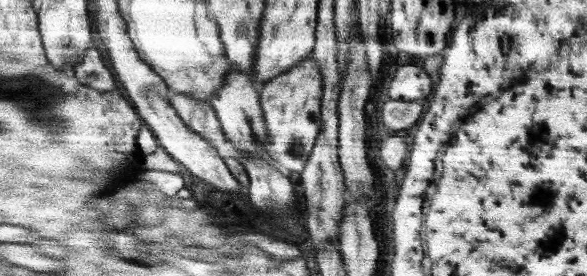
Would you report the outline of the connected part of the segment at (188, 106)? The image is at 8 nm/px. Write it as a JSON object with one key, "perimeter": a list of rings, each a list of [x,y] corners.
{"perimeter":[[[177,94],[171,98],[171,105],[188,128],[204,136],[213,146],[227,142],[216,112],[209,102]]]}

